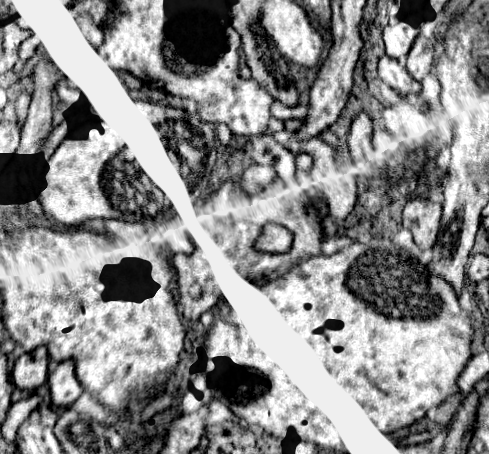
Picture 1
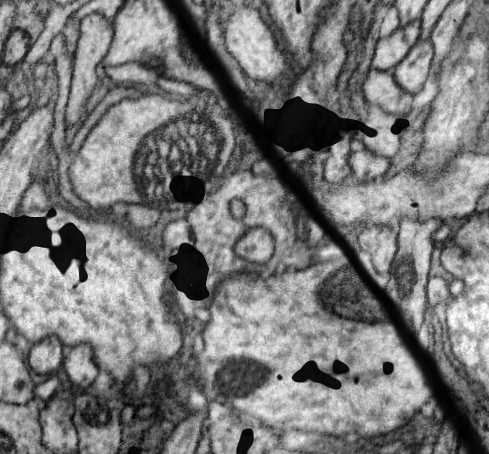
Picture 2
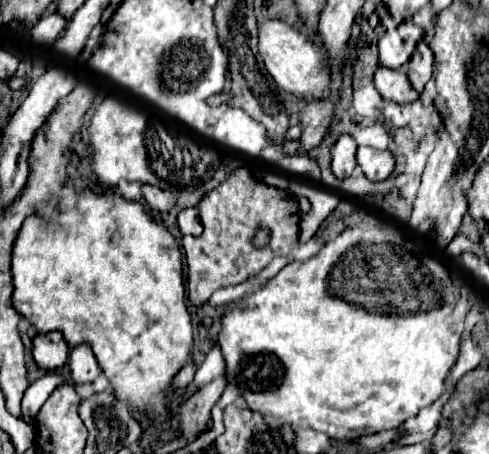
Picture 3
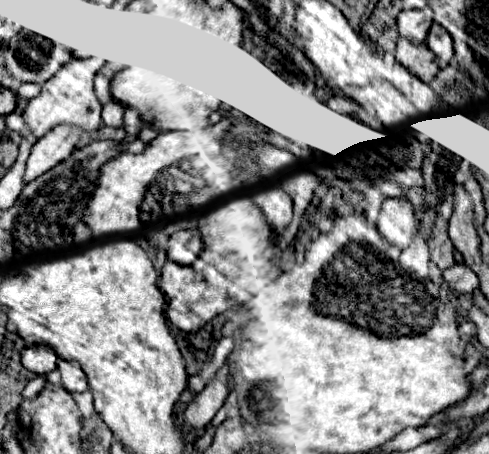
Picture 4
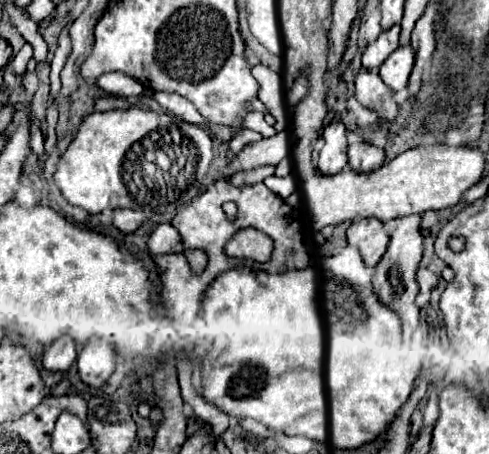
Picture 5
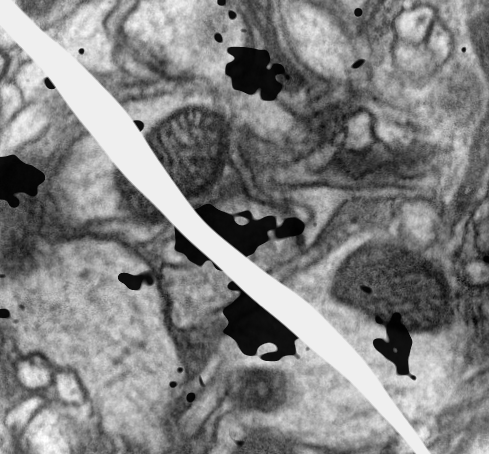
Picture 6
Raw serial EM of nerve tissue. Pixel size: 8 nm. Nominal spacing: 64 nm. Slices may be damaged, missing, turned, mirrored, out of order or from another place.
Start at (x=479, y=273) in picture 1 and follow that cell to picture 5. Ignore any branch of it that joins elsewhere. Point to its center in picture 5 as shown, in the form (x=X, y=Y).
(x=426, y=279)

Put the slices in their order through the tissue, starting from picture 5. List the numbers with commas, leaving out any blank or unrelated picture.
5, 2, 1, 3, 6, 4

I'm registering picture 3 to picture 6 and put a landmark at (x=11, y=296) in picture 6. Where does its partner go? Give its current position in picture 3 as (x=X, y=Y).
(x=36, y=266)

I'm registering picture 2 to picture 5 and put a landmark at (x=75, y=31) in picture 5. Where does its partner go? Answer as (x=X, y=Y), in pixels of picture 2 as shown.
(x=92, y=21)

